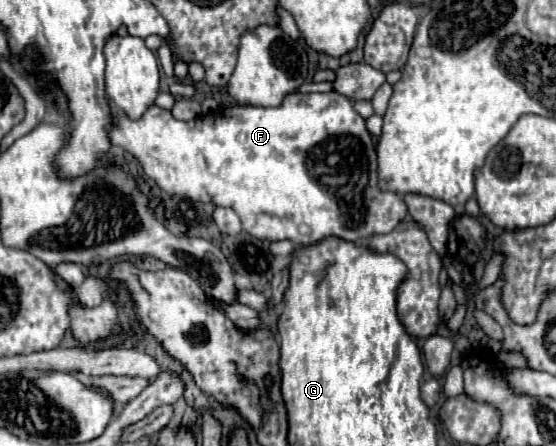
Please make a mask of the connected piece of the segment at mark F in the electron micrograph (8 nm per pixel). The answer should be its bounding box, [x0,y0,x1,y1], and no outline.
[109,92,407,246]

